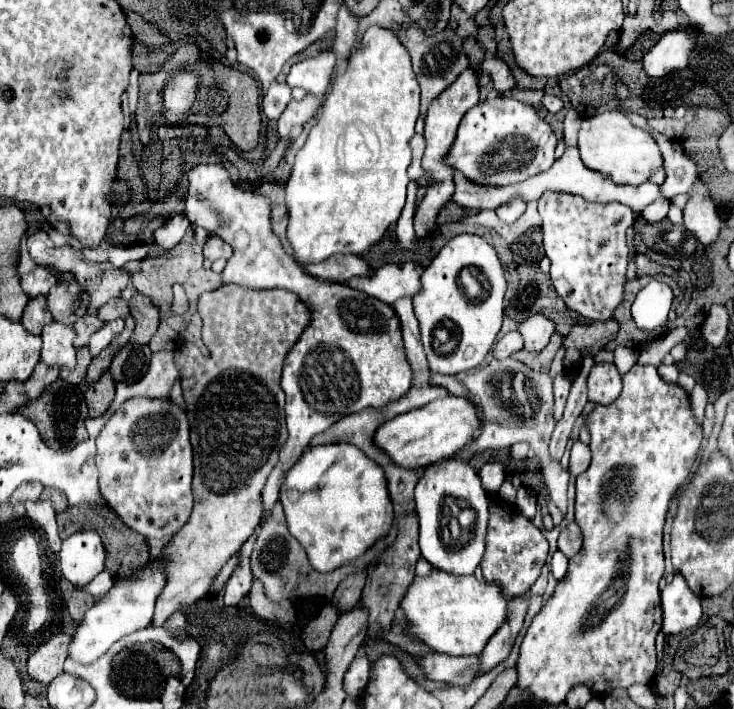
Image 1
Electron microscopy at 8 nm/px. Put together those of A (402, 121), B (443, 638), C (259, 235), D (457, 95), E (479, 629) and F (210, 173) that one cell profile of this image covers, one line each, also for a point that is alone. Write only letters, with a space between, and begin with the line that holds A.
A
B E
C F
D

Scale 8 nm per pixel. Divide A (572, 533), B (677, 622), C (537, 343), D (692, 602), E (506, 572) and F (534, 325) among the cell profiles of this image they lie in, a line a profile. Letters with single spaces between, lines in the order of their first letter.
A
B D
C F
E

